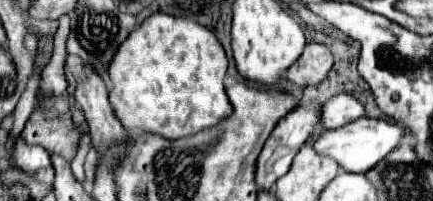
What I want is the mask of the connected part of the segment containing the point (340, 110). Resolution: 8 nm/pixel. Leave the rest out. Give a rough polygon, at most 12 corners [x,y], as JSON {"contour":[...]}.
{"contour":[[349,94],[329,98],[319,118],[325,128],[361,118],[365,108]]}

